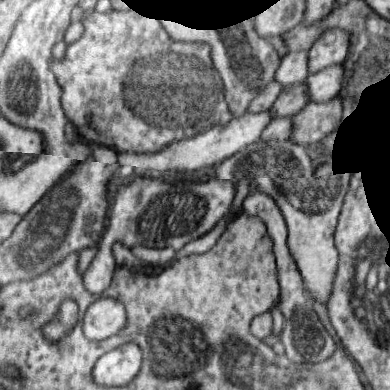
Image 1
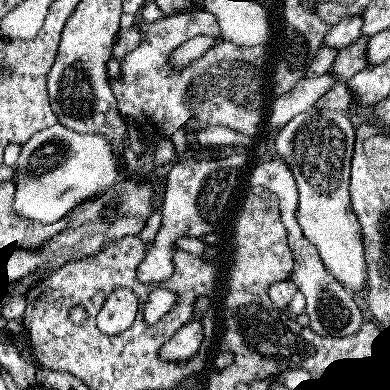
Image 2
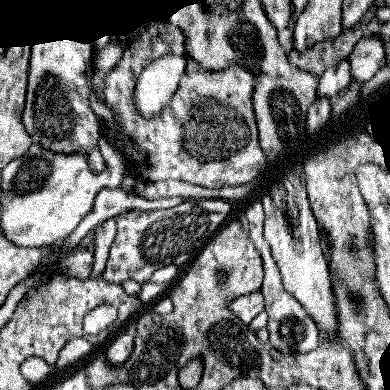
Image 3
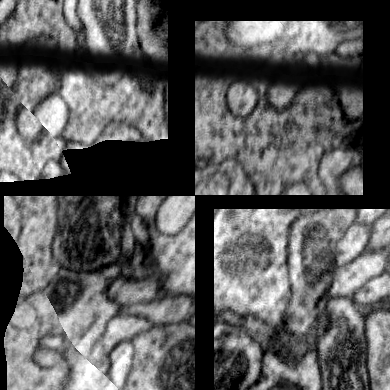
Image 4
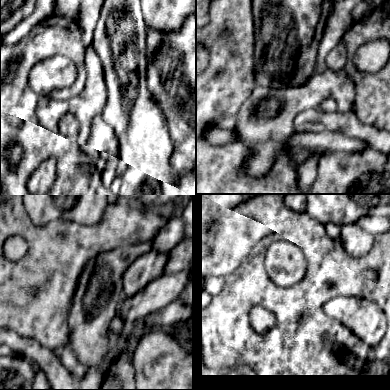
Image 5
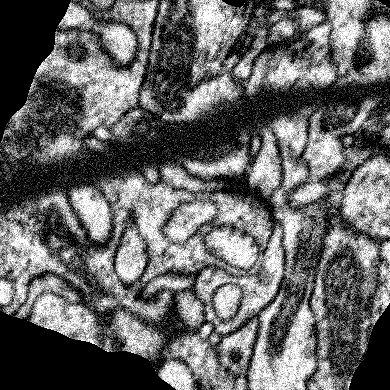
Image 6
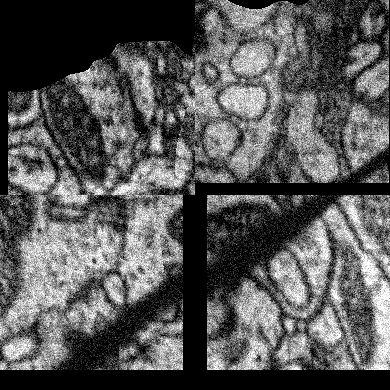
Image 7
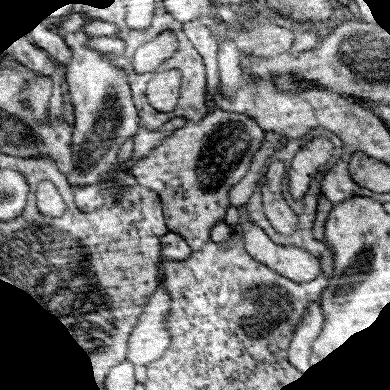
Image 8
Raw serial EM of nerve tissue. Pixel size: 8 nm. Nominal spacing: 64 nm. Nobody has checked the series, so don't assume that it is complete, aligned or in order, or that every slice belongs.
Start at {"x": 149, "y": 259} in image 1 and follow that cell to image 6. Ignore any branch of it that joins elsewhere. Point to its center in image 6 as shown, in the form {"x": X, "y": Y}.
{"x": 174, "y": 174}

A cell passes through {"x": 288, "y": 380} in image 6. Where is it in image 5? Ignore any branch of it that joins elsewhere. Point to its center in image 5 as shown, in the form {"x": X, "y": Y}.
{"x": 145, "y": 147}

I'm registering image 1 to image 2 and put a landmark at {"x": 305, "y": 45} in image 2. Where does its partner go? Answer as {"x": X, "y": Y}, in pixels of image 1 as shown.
{"x": 261, "y": 73}

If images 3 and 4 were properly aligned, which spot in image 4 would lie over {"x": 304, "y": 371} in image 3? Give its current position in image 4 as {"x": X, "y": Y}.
{"x": 116, "y": 97}

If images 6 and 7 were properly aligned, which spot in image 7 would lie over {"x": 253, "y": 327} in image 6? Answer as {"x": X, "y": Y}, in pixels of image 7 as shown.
{"x": 325, "y": 293}

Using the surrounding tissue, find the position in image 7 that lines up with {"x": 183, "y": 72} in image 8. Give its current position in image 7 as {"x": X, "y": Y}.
{"x": 247, "y": 136}

